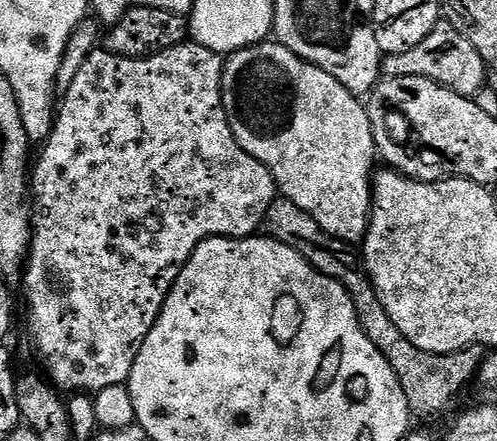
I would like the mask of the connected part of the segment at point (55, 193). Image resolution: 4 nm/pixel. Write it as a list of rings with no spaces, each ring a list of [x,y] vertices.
[[[187,40],[181,46],[175,48],[167,48],[163,52],[153,54],[149,58],[124,58],[118,54],[113,54],[110,50],[98,48],[91,52],[91,56],[87,56],[87,60],[83,60],[83,68],[79,68],[78,75],[71,82],[69,87],[64,91],[65,99],[60,99],[59,109],[55,114],[53,131],[50,132],[47,141],[40,147],[41,159],[36,159],[35,165],[31,170],[31,221],[33,224],[32,242],[29,246],[28,261],[24,266],[23,285],[25,284],[25,302],[29,305],[29,330],[33,333],[33,338],[37,341],[37,354],[41,357],[41,366],[46,370],[48,381],[52,383],[58,391],[64,392],[84,392],[90,396],[96,396],[103,388],[111,388],[112,386],[124,386],[131,376],[131,368],[135,364],[135,360],[139,356],[139,348],[143,344],[145,337],[151,332],[151,328],[157,322],[158,316],[165,303],[165,297],[169,295],[169,289],[175,284],[175,280],[179,276],[179,272],[187,264],[187,260],[195,252],[195,248],[200,242],[207,241],[208,238],[236,238],[238,240],[256,235],[262,229],[267,212],[271,208],[274,198],[278,197],[279,191],[277,182],[271,176],[271,172],[259,160],[255,160],[255,156],[251,156],[241,147],[235,140],[235,136],[231,132],[231,124],[229,117],[225,111],[223,104],[223,96],[221,95],[221,81],[223,80],[223,72],[225,71],[225,63],[222,55],[217,54],[211,48],[203,48],[195,41]]]

